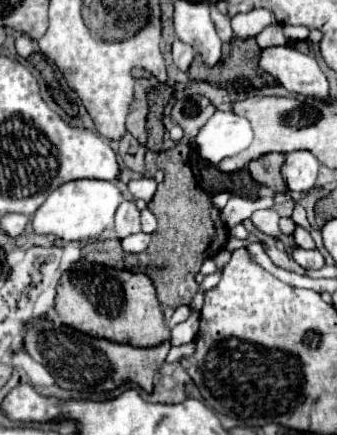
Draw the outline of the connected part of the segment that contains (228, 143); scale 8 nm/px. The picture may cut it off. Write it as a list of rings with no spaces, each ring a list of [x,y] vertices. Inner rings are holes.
[[[216,111],[196,135],[198,153],[218,165],[224,157],[238,155],[252,143],[252,127],[246,117],[234,111]]]

